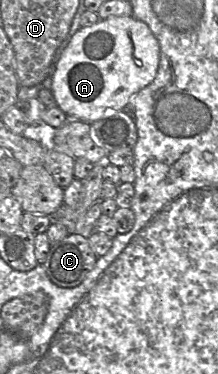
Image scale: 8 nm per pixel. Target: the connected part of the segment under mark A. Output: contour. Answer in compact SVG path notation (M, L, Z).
M112 16L100 19L94 25L81 27L71 37L56 64L51 92L55 97L57 107L69 119L93 123L106 114L125 109L133 96L154 80L159 60L159 42L146 23L133 16Z

